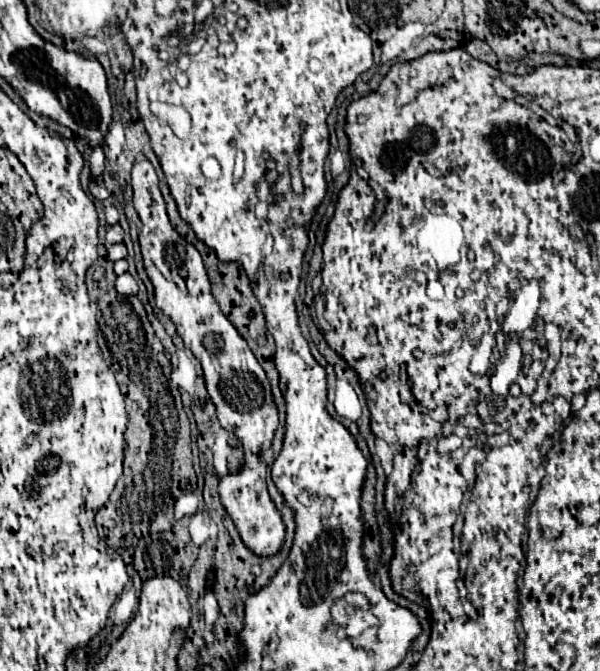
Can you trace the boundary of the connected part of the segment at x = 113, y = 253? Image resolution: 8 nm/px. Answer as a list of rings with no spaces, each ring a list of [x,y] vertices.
[[[106,243],[106,251],[108,251],[108,259],[110,261],[118,261],[118,259],[126,259],[126,245],[124,243]]]

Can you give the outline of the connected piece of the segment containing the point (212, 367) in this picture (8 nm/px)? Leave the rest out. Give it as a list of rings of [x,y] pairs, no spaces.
[[[138,157],[132,167],[134,209],[140,215],[142,229],[138,233],[142,259],[148,279],[154,285],[154,299],[176,325],[184,345],[194,353],[204,369],[208,395],[218,411],[220,425],[234,433],[240,441],[244,461],[238,473],[226,473],[218,479],[218,495],[226,513],[234,521],[244,545],[256,555],[276,555],[284,543],[284,523],[266,489],[266,465],[270,445],[278,427],[276,411],[266,405],[270,387],[264,369],[256,361],[248,343],[236,327],[222,315],[210,293],[210,281],[200,253],[186,243],[170,225],[166,205],[158,187],[158,175],[146,157]]]

